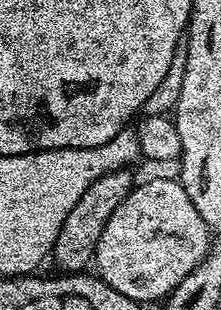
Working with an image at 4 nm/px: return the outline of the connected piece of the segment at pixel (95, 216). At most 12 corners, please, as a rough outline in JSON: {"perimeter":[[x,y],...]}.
{"perimeter":[[130,169],[96,179],[67,214],[58,271],[94,261],[103,228],[135,187]]}

